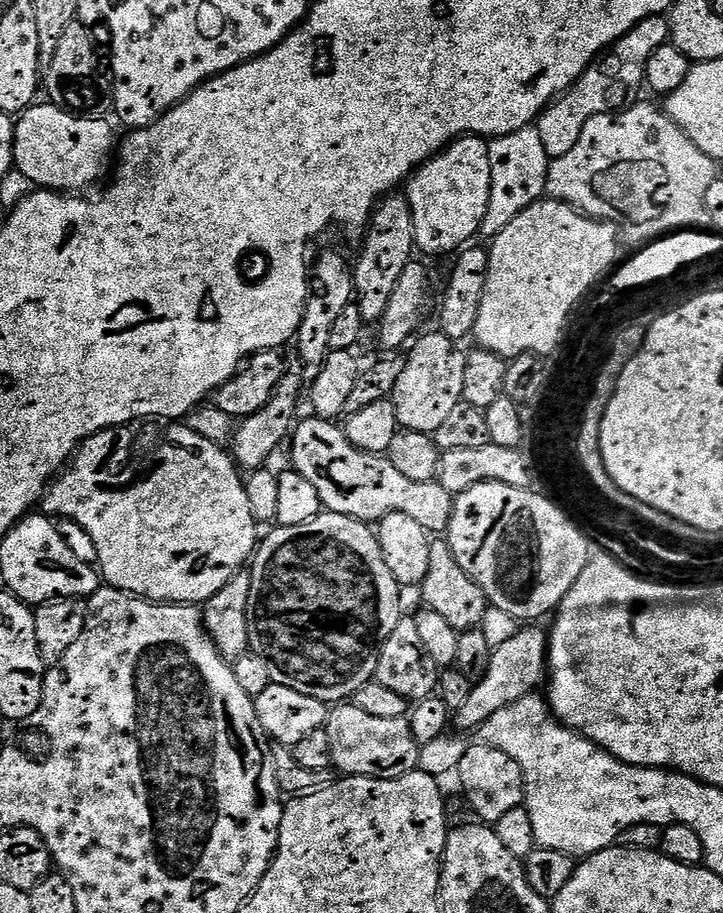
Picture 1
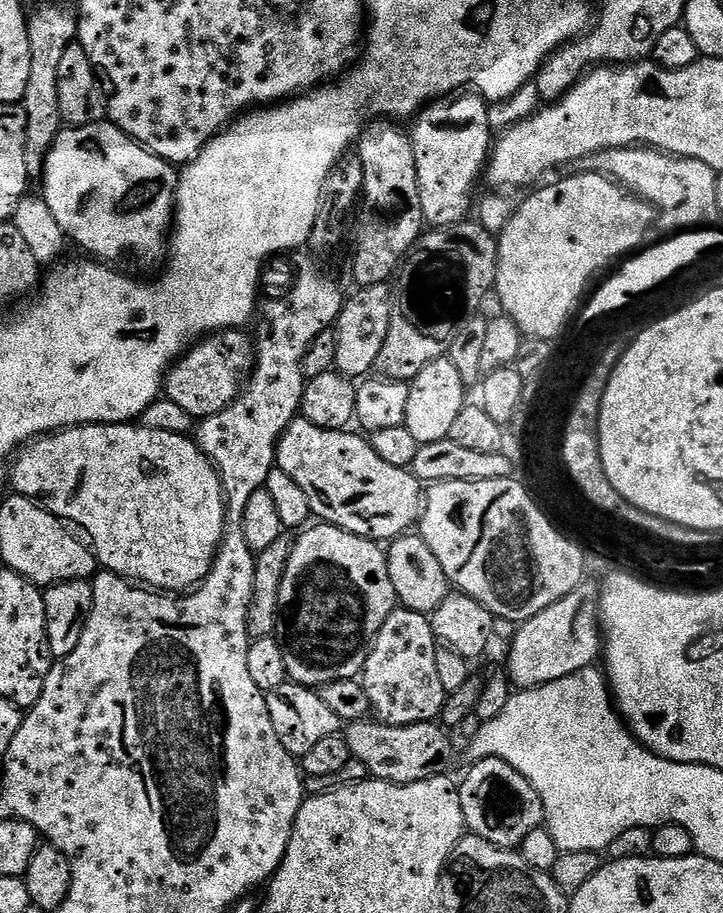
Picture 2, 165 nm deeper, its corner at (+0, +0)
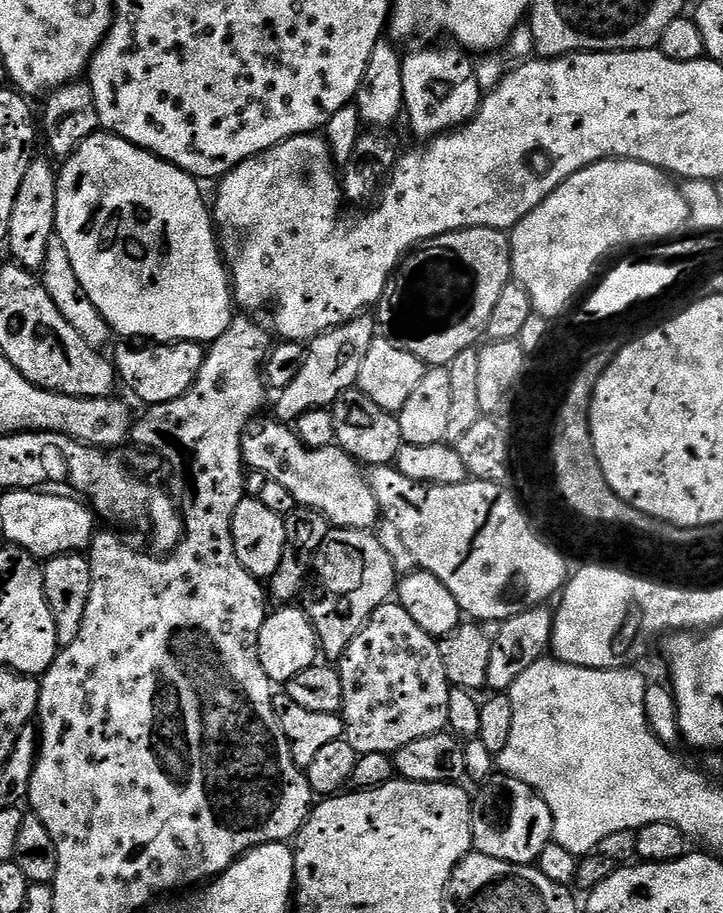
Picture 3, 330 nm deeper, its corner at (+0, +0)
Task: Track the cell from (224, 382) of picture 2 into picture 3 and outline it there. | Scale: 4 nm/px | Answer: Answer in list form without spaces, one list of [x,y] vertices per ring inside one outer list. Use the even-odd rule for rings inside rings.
[[[177,340],[174,344],[157,344],[149,343],[147,346],[136,346],[140,348],[127,348],[127,343],[120,342],[116,348],[116,356],[114,355],[114,363],[116,365],[116,375],[124,384],[137,396],[140,400],[145,400],[145,405],[151,406],[161,404],[162,402],[174,402],[174,398],[182,398],[190,390],[190,386],[194,386],[194,382],[198,378],[198,372],[202,370],[202,362],[204,361],[205,345],[195,344],[189,340]]]

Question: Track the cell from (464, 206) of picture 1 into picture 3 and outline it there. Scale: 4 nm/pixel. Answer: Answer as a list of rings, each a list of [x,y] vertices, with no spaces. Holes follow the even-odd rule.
[[[459,46],[451,47],[420,48],[404,56],[402,94],[406,121],[413,134],[421,136],[424,142],[464,127],[480,111],[482,89],[473,57]]]

